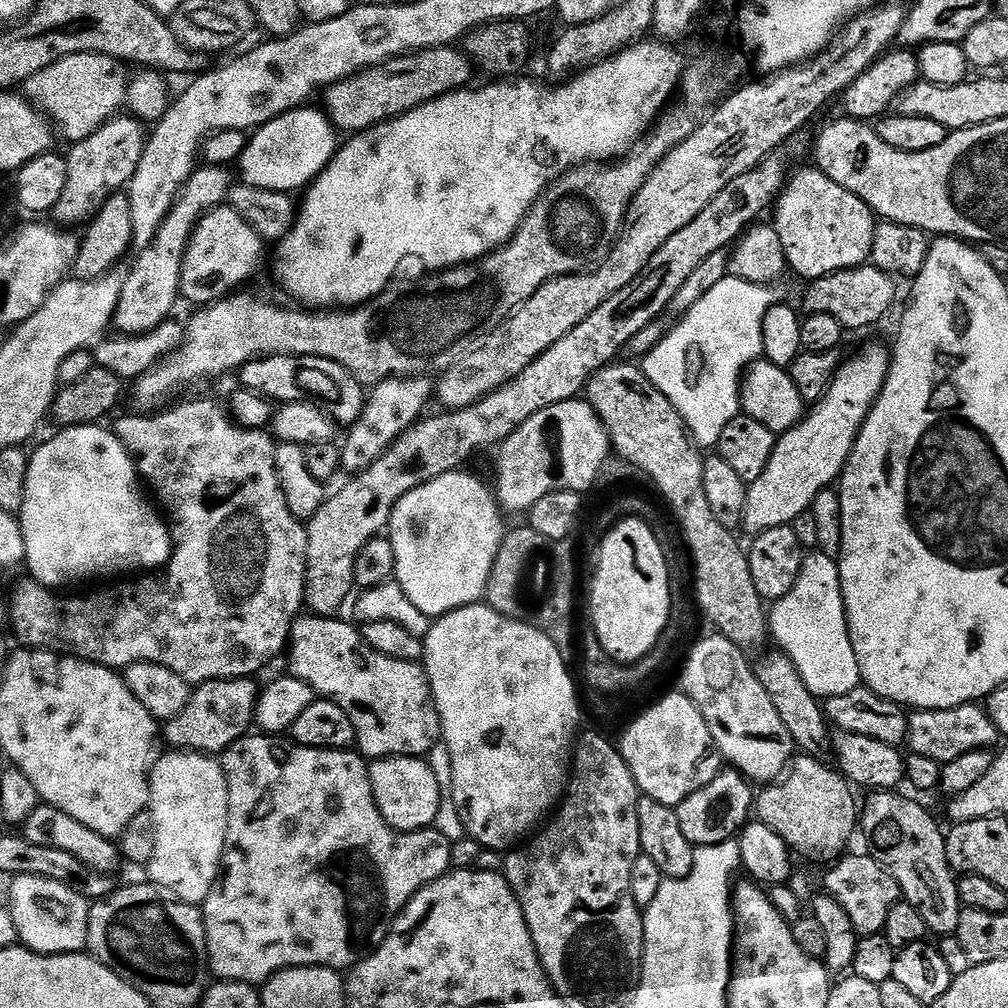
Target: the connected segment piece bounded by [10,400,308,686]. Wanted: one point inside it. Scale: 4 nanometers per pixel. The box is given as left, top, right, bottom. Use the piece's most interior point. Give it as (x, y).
(234, 585)

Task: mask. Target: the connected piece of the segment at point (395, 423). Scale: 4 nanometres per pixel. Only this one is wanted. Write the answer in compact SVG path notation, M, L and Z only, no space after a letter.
M393 376L367 393L364 410L358 422L347 429L348 437L342 443L340 462L345 473L357 474L370 467L425 415L424 407L434 400L434 384L430 381L428 376Z

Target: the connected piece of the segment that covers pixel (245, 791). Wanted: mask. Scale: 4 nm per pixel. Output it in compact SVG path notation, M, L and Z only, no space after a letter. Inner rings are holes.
M249 734L234 742L222 756L224 773L228 779L228 833L224 843L222 871L212 893L202 905L208 939L208 966L211 975L220 982L237 980L243 984L260 986L286 968L327 966L337 970L351 969L371 956L388 937L388 931L397 916L416 897L416 893L438 878L447 876L452 868L450 850L453 841L435 830L398 832L382 818L374 802L374 790L370 786L369 761L359 751L347 748L307 748L285 740L272 734Z

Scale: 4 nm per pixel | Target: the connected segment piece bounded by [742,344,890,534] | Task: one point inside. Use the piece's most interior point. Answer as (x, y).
(810, 457)

